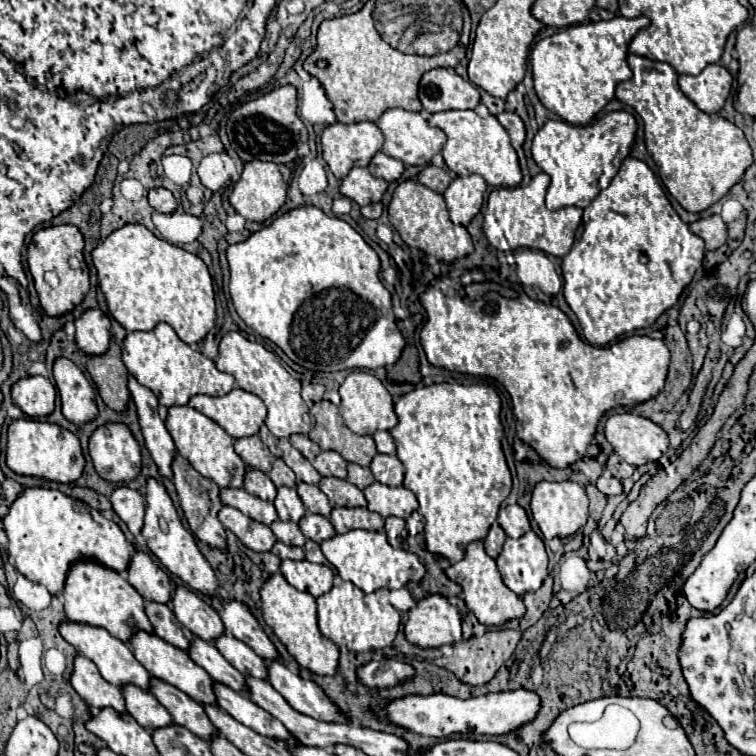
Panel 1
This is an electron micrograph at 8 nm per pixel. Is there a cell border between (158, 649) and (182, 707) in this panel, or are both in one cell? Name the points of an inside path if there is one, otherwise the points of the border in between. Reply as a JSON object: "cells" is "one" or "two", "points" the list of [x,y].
{"cells":"two","points":[[150,675],[172,684],[175,688],[179,688],[181,692],[185,692],[187,696],[200,703]]}

